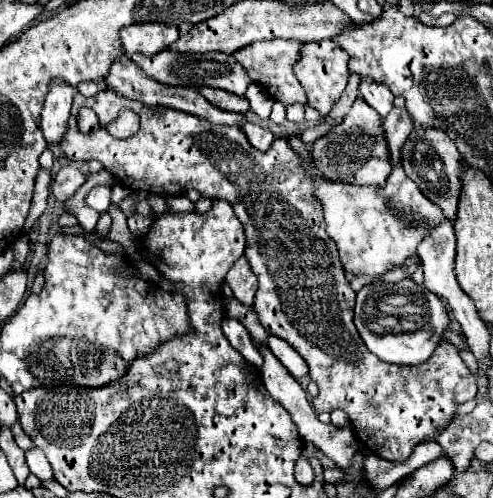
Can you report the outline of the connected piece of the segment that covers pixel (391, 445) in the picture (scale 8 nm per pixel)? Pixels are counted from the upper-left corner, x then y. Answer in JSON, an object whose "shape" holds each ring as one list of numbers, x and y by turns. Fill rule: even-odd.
{"shape":[[101,88,101,92,93,98,85,98,79,92,74,96,67,136,63,136,59,148,69,160,99,160,103,168,111,172,121,186,133,192,143,190,147,194,177,196,185,190,195,188,205,198,227,200,245,228,245,256,255,276,259,278,253,310,257,312,261,326,269,334,289,342,307,362,309,376,319,386,319,394,313,398,313,408,317,412,337,408,347,412,359,442,365,448,373,450,377,456,385,460,407,460,413,448,425,436,435,436,443,426,449,424,459,404,477,396,475,376,467,370,467,366,457,354,457,348,449,342,439,342,439,348,435,348,435,356,431,356,427,364,413,366,387,364,377,360,375,354,367,352,367,346,363,344,353,324,355,292,351,290,345,278,345,270,341,266,335,242,327,236,323,206,319,204,319,198,313,196,315,192,311,174,301,166,299,154,291,148,287,140,277,138,267,152,259,152,247,142,245,132,237,126,209,124,207,120,201,120,193,114,185,114,171,108,149,108,135,100,117,96,107,88],[81,106,89,106,97,112,101,130,93,134,81,134,77,130,77,114],[121,106,127,106,141,116,139,132,125,140,113,138,105,130,105,124,109,124,119,114]]}

